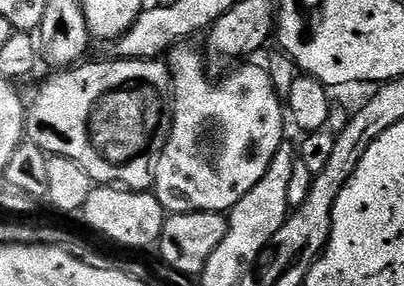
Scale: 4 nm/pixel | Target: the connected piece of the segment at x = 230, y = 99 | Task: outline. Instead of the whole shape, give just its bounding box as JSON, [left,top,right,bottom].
[153,46,285,214]

